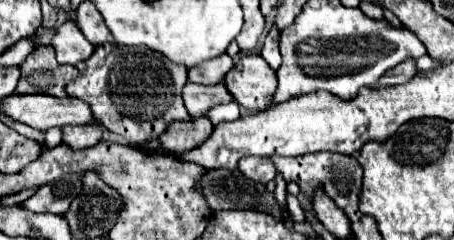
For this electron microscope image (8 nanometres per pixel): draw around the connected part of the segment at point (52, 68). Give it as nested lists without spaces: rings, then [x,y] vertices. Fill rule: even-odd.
[[[42,46],[34,50],[22,62],[22,78],[18,82],[18,94],[48,94],[48,96],[66,96],[68,80],[78,76],[74,66],[60,66],[54,56],[52,46]]]

